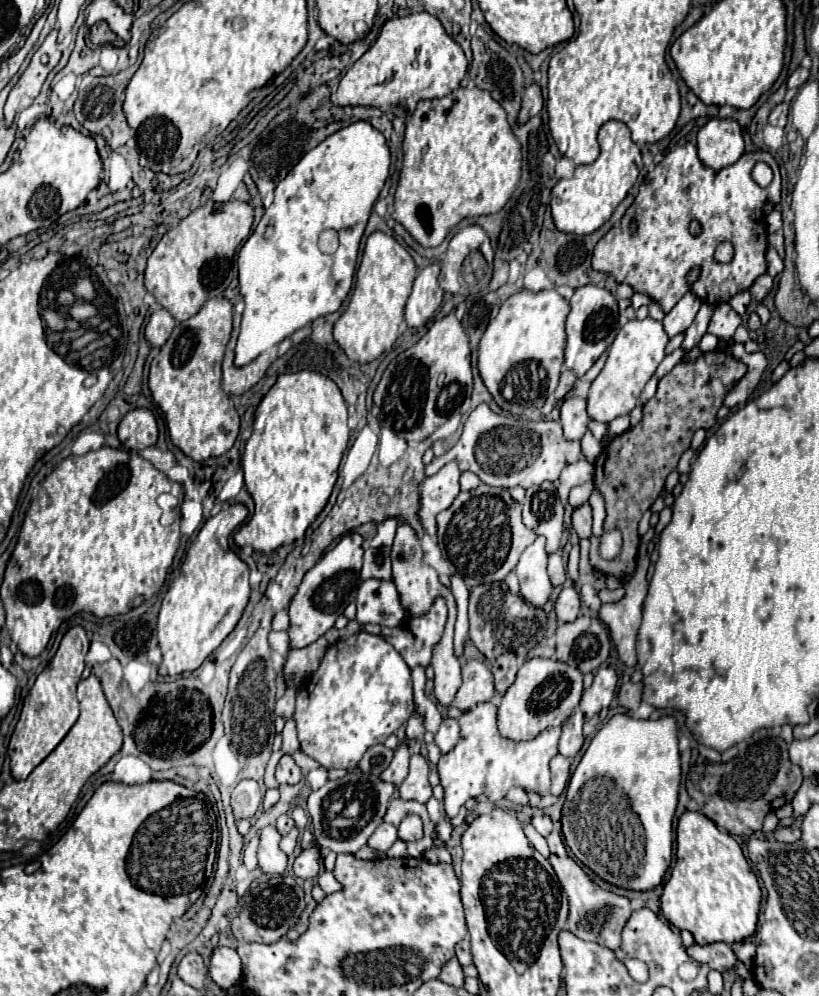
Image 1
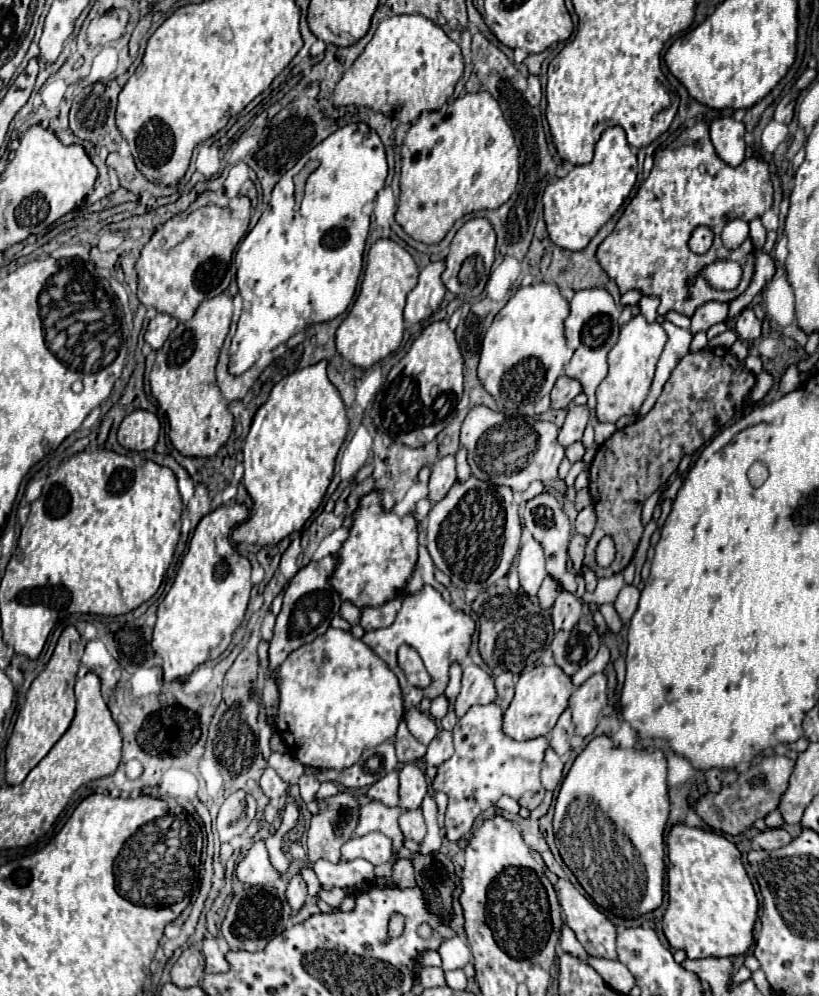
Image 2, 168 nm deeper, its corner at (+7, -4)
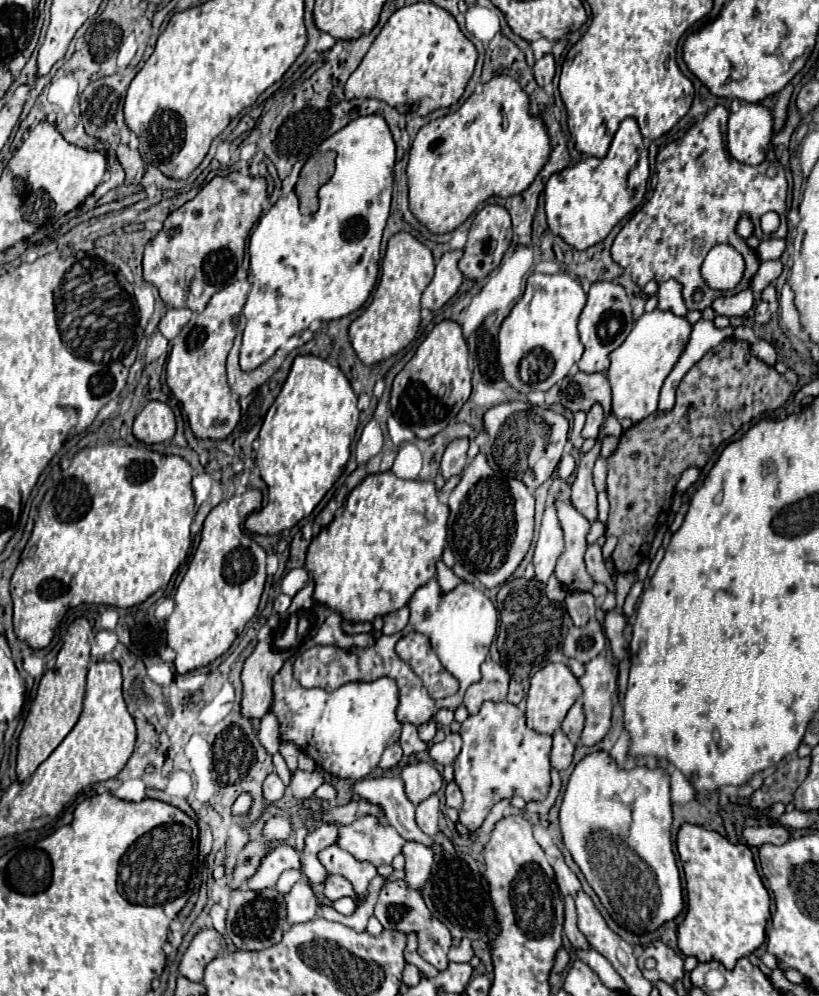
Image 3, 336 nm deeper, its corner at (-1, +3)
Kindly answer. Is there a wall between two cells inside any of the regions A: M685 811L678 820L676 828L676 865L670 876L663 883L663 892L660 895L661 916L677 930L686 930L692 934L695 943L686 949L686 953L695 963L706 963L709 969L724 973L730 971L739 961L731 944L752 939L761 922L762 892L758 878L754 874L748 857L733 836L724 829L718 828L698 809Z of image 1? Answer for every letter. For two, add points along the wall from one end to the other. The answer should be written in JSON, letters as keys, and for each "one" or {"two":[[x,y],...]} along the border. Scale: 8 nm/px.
{"A":{"two":[[694,943],[706,945],[716,941],[723,941],[730,945]]}}

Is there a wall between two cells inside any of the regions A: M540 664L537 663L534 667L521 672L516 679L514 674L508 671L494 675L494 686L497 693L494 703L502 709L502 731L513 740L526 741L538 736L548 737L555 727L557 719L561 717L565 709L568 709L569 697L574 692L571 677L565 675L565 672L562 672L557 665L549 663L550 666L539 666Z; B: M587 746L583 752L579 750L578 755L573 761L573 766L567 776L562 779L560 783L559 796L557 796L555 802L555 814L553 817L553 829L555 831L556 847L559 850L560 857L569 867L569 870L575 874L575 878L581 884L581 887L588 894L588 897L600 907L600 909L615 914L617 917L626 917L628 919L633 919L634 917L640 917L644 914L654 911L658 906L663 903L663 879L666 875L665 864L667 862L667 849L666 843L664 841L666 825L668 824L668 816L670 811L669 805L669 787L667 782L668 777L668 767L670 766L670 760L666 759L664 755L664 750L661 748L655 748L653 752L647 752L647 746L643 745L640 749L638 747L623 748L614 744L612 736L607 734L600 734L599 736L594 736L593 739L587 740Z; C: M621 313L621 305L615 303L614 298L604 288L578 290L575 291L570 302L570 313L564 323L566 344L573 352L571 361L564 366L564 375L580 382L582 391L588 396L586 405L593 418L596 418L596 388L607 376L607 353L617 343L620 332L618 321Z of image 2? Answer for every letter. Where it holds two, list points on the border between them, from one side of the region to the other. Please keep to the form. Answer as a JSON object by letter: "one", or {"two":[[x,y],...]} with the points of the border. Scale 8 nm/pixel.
{"A":{"two":[[516,679],[513,697],[503,711]]},"B":"one","C":"one"}

